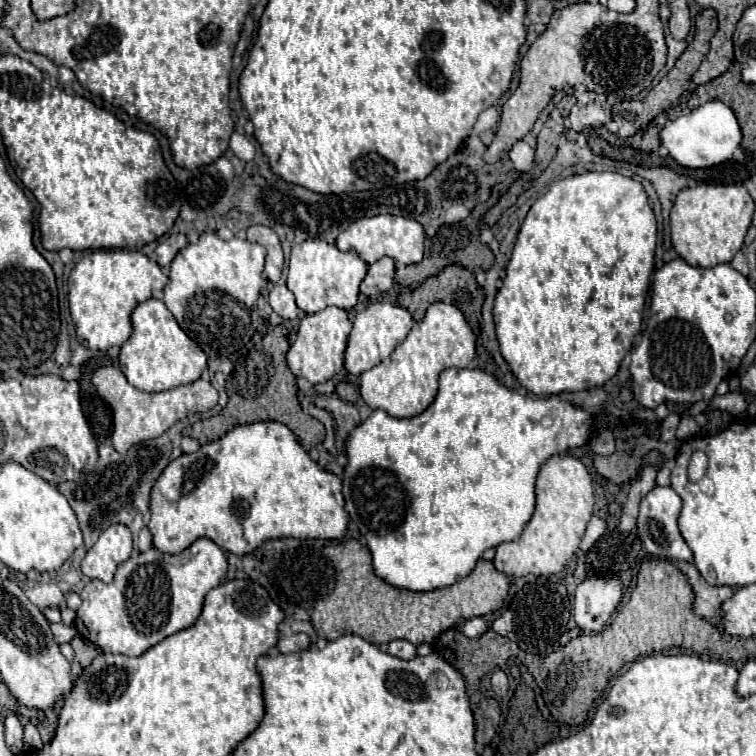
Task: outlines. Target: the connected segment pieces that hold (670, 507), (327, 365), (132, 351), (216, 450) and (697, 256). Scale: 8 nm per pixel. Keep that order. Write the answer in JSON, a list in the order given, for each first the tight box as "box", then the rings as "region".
[{"box":[637,486,693,560],"region":[[[655,486],[643,500],[641,500],[641,508],[639,508],[639,518],[637,518],[637,530],[639,530],[639,538],[645,544],[647,552],[657,556],[657,558],[669,558],[669,560],[691,560],[693,554],[689,550],[689,546],[685,544],[679,528],[677,528],[677,516],[681,512],[681,498],[677,496],[677,492],[667,486]]]},{"box":[287,306,351,384],"region":[[[327,306],[321,312],[307,314],[299,330],[291,342],[291,348],[287,352],[287,366],[295,376],[307,378],[311,384],[327,382],[331,380],[341,368],[343,368],[343,352],[347,346],[347,336],[351,332],[351,322],[347,318],[347,312],[337,306]]]},{"box":[119,298,207,392],"region":[[[149,298],[131,312],[131,338],[121,346],[119,364],[129,384],[143,392],[163,392],[195,382],[207,368],[205,352],[179,328],[161,300]]]},{"box":[147,422,349,554],"region":[[[255,422],[255,424],[237,426],[237,428],[229,430],[223,438],[213,440],[213,442],[201,446],[197,452],[193,452],[193,454],[181,454],[179,458],[169,462],[169,466],[161,472],[161,478],[157,478],[157,482],[153,484],[151,502],[149,502],[151,518],[149,518],[147,526],[149,526],[151,534],[153,534],[153,548],[157,548],[159,552],[165,552],[165,554],[179,554],[187,546],[191,546],[197,538],[203,538],[203,536],[213,540],[225,552],[247,554],[247,552],[253,552],[257,546],[261,546],[265,540],[273,540],[273,538],[281,538],[281,536],[287,536],[287,538],[319,538],[319,540],[343,538],[345,530],[347,530],[347,522],[349,522],[349,516],[347,516],[343,504],[345,502],[343,502],[343,494],[341,494],[341,480],[335,474],[321,470],[309,458],[309,454],[301,448],[301,444],[297,442],[295,434],[285,424],[281,424],[281,422]]]},{"box":[671,184,755,268],"region":[[[697,184],[681,190],[671,208],[671,244],[673,250],[695,268],[711,268],[729,262],[743,246],[743,238],[751,226],[755,202],[745,186],[713,186]]]}]

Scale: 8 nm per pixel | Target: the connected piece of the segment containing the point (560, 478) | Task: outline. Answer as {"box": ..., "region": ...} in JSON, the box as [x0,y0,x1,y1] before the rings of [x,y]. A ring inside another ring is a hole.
{"box":[495,454,595,576],"region":[[[569,454],[551,456],[537,474],[535,482],[537,506],[527,522],[521,538],[503,542],[495,548],[495,568],[507,576],[551,576],[559,574],[573,552],[579,548],[585,526],[593,514],[595,494],[593,480],[585,464]]]}

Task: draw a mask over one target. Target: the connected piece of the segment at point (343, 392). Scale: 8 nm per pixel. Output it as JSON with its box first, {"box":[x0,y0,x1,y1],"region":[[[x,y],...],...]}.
{"box":[336,383,359,403],"region":[[[338,383],[336,384],[337,395],[345,401],[356,403],[357,398],[359,398],[359,393],[354,386],[348,383]]]}

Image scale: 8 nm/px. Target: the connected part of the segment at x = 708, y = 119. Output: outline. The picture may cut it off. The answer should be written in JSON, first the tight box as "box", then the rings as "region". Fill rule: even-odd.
{"box":[661,100,741,168],"region":[[[719,100],[705,102],[687,116],[679,116],[661,130],[661,144],[669,150],[669,156],[685,168],[709,168],[727,162],[741,144],[741,128],[729,106]]]}

